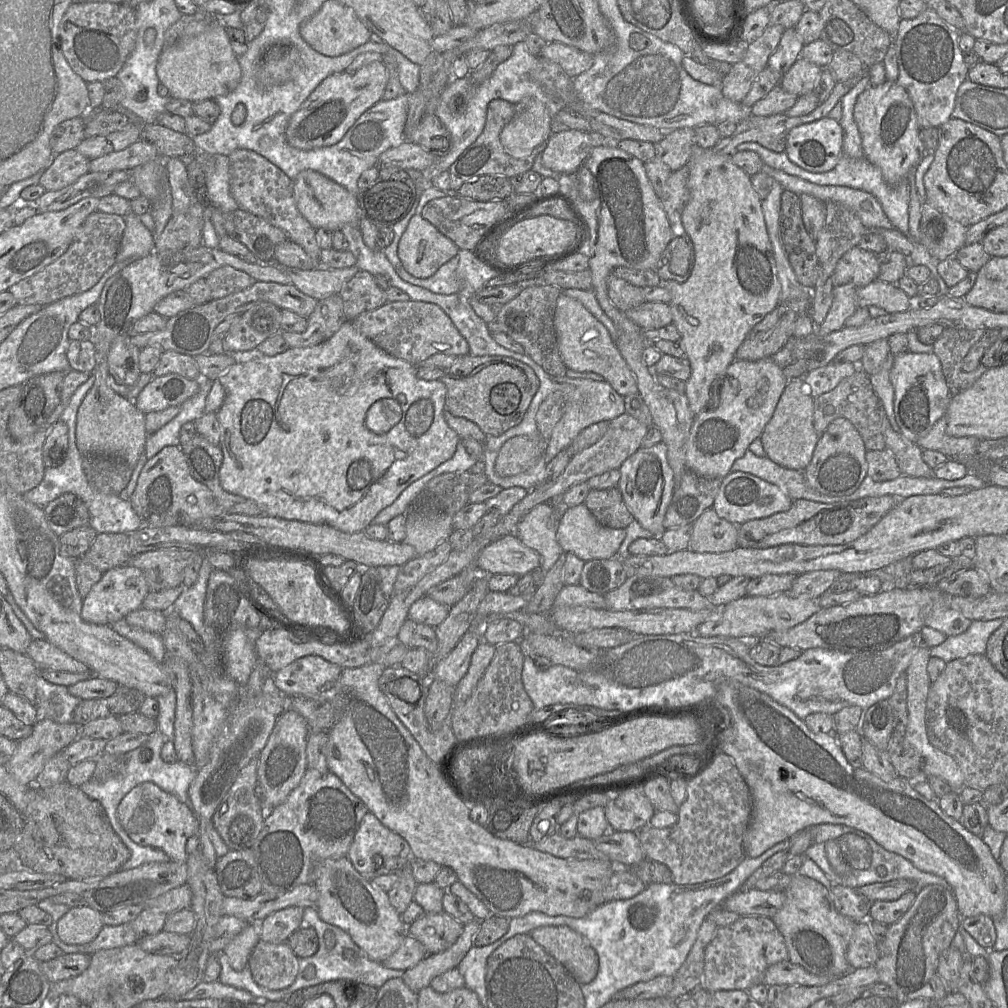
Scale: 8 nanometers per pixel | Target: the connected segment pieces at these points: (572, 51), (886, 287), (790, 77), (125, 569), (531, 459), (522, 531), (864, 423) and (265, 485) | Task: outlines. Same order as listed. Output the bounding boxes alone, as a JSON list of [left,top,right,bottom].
[[540,42,594,78],[857,279,913,313],[779,57,822,97],[82,564,150,626],[495,436,548,477],[515,502,564,575],[813,368,886,451],[217,321,459,532]]

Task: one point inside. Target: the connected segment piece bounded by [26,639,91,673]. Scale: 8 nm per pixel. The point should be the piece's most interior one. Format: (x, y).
(47, 656)

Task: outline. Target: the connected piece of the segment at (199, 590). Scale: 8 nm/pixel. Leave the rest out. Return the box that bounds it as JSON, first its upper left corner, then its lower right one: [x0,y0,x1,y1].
[172,558,213,647]

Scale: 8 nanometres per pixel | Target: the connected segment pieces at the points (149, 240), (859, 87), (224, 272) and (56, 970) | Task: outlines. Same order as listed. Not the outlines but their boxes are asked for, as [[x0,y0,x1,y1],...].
[[116,212,155,262],[841,75,869,159],[204,266,256,300],[41,953,90,983]]

